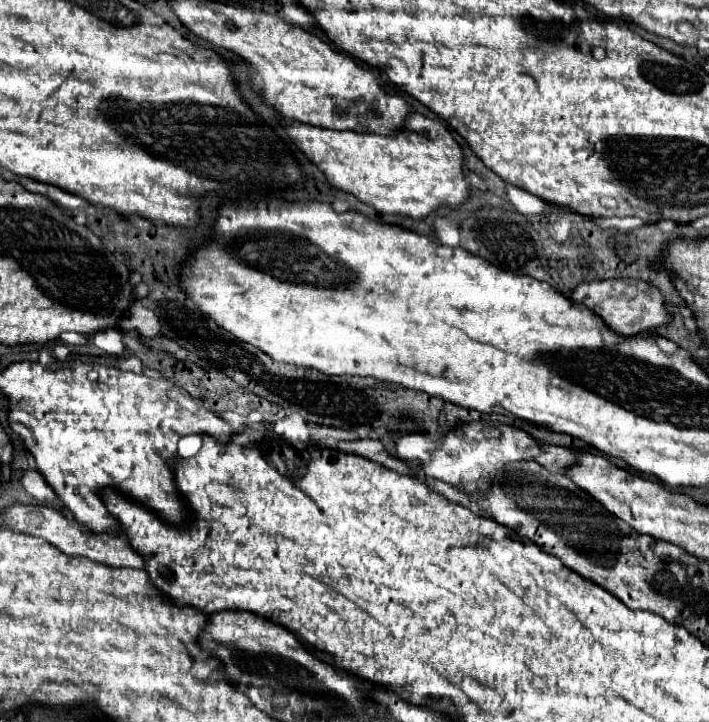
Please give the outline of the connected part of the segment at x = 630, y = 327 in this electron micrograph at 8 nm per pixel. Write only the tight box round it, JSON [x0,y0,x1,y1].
[567,278,669,336]

